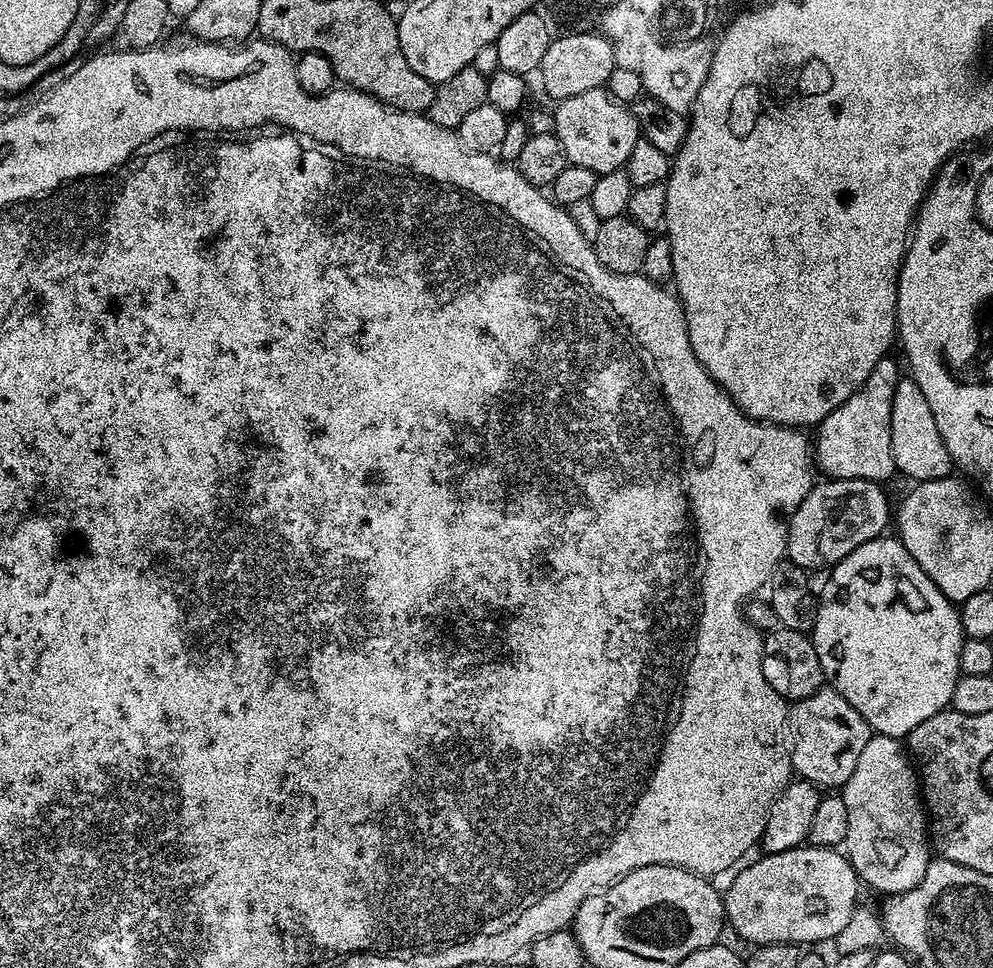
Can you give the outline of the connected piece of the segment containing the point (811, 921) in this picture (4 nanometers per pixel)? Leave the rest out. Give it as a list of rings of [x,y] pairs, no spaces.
[[[808,844],[761,857],[753,864],[745,863],[735,873],[737,876],[733,878],[728,893],[723,893],[724,915],[730,928],[748,946],[816,946],[819,940],[835,941],[858,907],[858,877],[847,855],[834,848]]]

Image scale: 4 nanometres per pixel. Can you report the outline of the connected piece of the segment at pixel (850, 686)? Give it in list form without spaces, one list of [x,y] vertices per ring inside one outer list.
[[[891,534],[873,536],[870,542],[862,542],[862,546],[858,546],[858,550],[850,550],[850,554],[846,554],[846,558],[833,564],[827,576],[828,585],[825,586],[824,593],[822,591],[819,593],[816,624],[810,633],[814,650],[818,650],[818,662],[822,662],[825,681],[838,694],[842,694],[842,698],[846,698],[846,702],[850,702],[850,706],[854,706],[854,710],[858,710],[858,714],[862,714],[862,718],[872,727],[873,733],[899,738],[907,737],[908,732],[914,730],[914,726],[922,726],[922,722],[926,722],[926,718],[934,718],[934,714],[945,711],[952,703],[954,686],[961,677],[958,654],[962,654],[962,646],[966,639],[957,605],[948,600],[946,594],[918,566],[918,562],[911,557],[910,551],[906,550],[903,542]]]

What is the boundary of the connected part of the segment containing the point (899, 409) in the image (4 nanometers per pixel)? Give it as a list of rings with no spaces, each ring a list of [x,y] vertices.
[[[902,378],[898,390],[894,392],[894,410],[890,410],[890,446],[896,471],[901,477],[909,476],[912,482],[919,482],[946,479],[953,475],[950,450],[946,450],[942,434],[938,434],[938,422],[934,422],[934,414],[926,397],[922,395],[922,390],[918,390],[918,382],[910,378]]]

